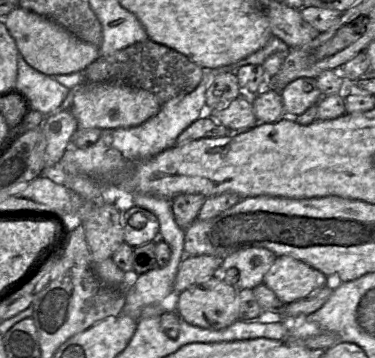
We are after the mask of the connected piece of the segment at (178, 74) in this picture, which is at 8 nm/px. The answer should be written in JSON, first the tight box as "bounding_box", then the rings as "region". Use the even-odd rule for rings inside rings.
{"bounding_box":[84,38,203,105],"region":[[[148,38],[110,55],[100,56],[84,70],[88,83],[120,83],[153,93],[162,105],[191,93],[203,78],[203,68],[188,57]]]}

